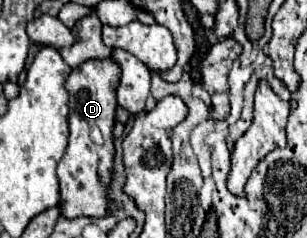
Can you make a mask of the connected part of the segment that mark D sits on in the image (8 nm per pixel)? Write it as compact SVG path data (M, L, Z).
M113 57L81 63L71 71L65 87L69 93L69 145L57 165L61 185L59 211L63 217L107 217L111 213L109 185L113 179L113 125L117 111L117 81L121 67Z

